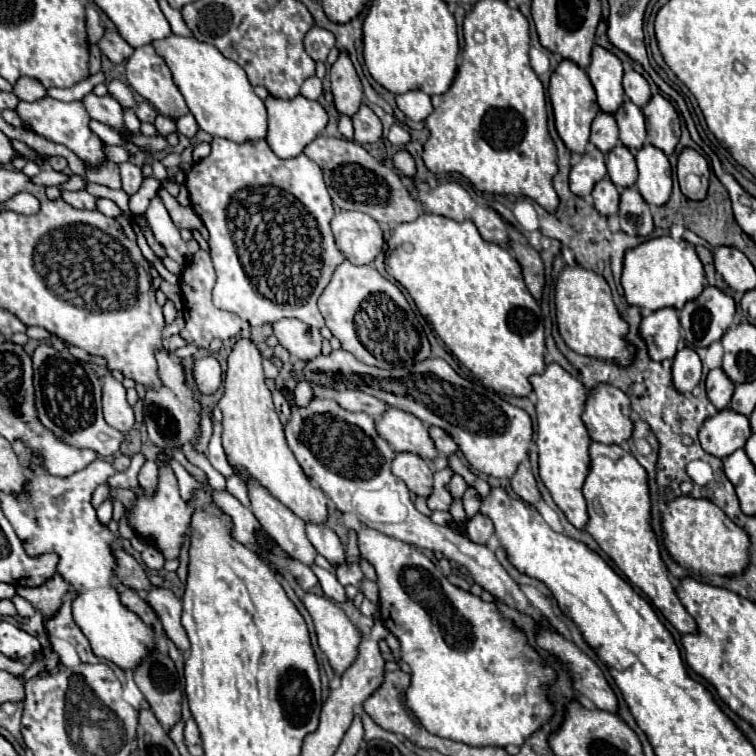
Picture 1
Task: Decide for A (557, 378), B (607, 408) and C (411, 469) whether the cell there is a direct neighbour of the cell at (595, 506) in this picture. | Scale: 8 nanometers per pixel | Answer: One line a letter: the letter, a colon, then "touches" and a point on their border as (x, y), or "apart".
A: touches (583, 483)
B: touches (609, 443)
C: apart

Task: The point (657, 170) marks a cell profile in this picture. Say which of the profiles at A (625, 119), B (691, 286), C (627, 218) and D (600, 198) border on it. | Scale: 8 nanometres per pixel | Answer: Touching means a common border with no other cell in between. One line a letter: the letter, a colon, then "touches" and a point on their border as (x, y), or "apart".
A: touches (640, 148)
B: apart
C: touches (642, 197)
D: apart

